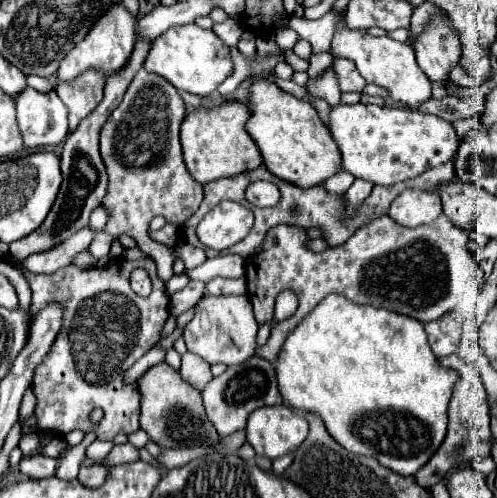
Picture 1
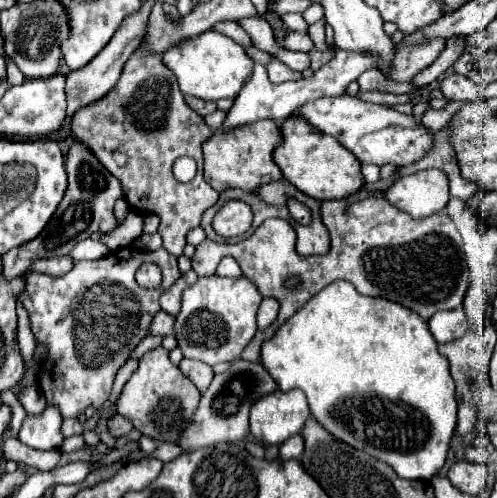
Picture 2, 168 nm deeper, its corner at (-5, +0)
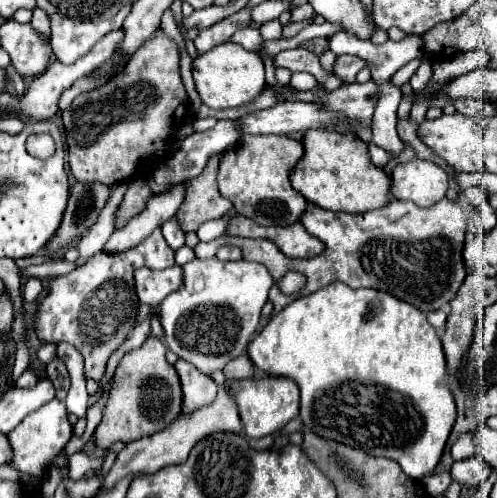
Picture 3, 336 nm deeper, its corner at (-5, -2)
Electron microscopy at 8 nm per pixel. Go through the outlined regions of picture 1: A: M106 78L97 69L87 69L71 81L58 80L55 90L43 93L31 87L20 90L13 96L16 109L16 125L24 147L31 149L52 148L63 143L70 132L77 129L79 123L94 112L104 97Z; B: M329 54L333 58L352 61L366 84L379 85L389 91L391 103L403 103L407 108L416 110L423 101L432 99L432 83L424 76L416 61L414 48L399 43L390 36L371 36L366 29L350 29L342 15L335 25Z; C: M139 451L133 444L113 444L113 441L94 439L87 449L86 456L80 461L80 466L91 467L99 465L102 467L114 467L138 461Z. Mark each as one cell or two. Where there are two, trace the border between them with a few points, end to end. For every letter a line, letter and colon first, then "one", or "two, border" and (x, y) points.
A: two, border (54, 90), (67, 110), (67, 128), (69, 132)
B: one
C: two, border (113, 444), (106, 455), (100, 459), (85, 456)

